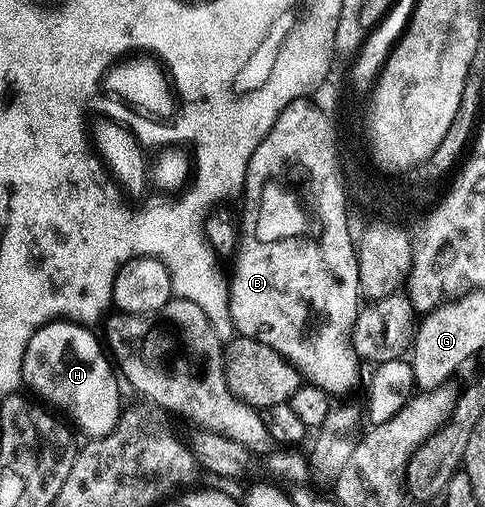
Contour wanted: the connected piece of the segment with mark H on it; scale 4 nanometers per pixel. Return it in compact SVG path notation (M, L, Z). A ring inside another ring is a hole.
M53 319L37 328L24 352L21 361L21 375L24 385L39 394L44 403L53 404L61 411L69 414L82 432L90 439L101 438L111 432L118 422L123 409L119 392L119 378L100 342L100 339L89 331L82 323L70 322L68 319Z

